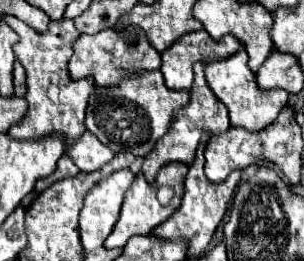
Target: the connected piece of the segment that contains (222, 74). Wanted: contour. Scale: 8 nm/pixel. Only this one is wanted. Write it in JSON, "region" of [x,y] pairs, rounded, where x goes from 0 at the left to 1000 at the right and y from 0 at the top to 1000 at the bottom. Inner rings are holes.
{"region":[[[803,180],[776,211],[737,234],[697,234],[691,249],[678,249],[678,310],[697,356],[750,410],[757,479],[849,510],[908,464],[921,425],[947,402],[947,356],[941,349],[882,349],[882,356],[855,349],[842,333],[842,295],[816,264],[809,234],[816,234],[816,211],[803,211]]]}

